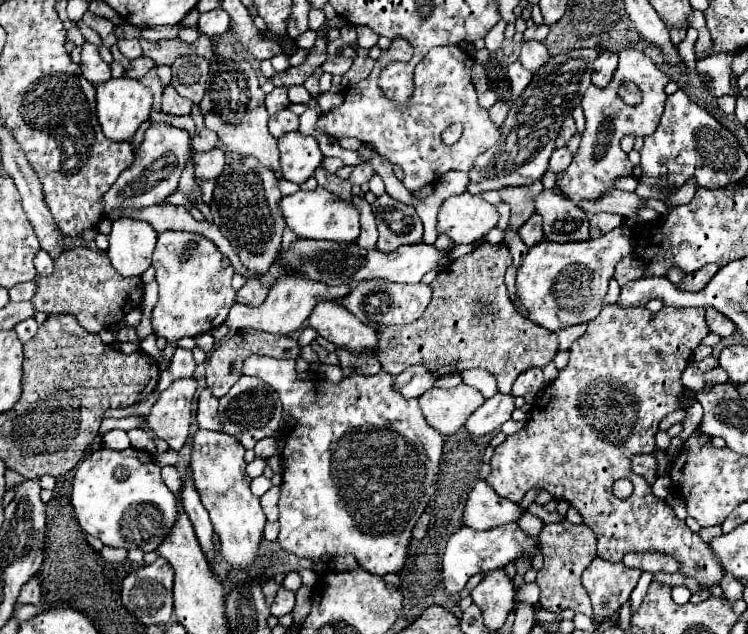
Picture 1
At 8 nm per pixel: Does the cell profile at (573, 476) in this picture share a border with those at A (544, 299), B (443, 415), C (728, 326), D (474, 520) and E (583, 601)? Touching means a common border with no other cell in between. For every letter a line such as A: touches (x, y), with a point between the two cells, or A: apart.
A: touches (596, 316)
B: apart
C: touches (706, 321)
D: touches (498, 494)
E: touches (595, 535)

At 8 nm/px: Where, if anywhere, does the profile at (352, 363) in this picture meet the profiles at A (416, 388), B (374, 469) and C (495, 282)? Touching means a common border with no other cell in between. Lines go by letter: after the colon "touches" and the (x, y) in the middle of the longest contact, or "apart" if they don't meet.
A: apart
B: touches (362, 375)
C: touches (379, 361)

